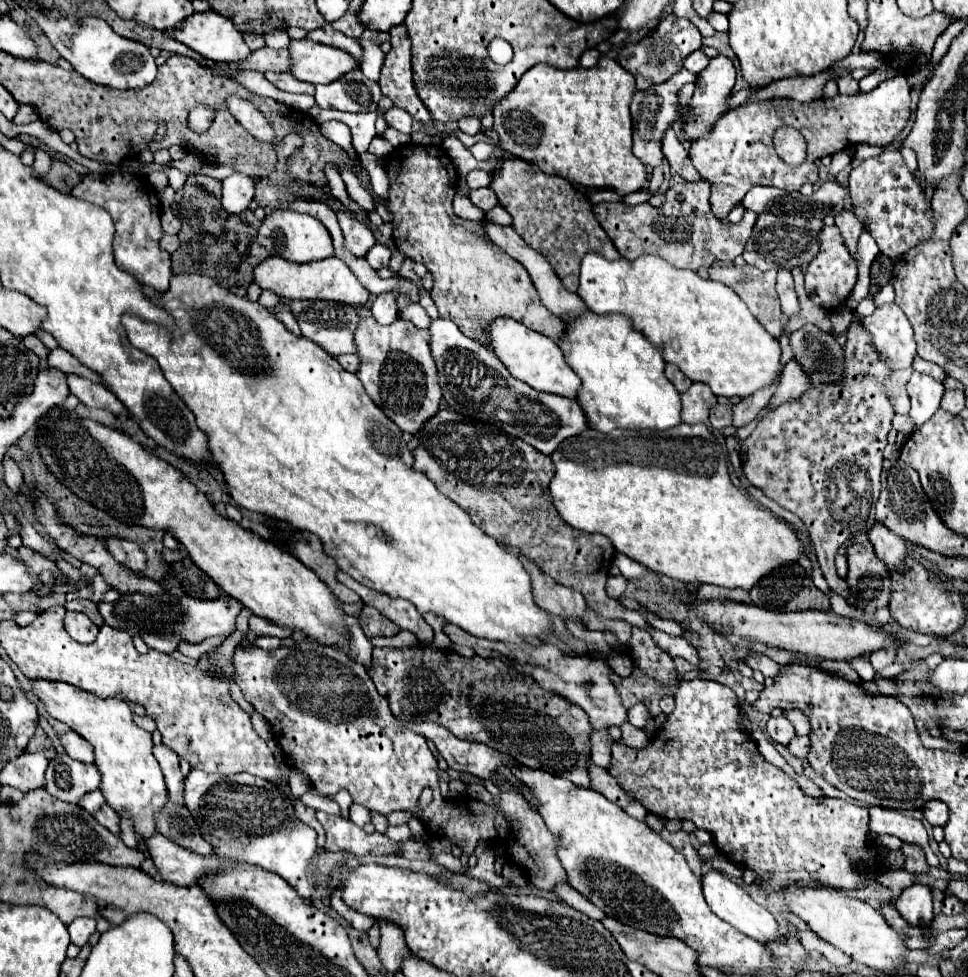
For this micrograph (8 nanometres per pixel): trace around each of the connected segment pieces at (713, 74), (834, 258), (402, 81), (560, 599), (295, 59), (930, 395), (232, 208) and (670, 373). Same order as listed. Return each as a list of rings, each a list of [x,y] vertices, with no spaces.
[[[716,56],[710,60],[708,68],[702,70],[698,74],[696,80],[696,88],[694,88],[694,96],[688,102],[690,110],[684,110],[682,114],[682,134],[684,134],[684,142],[692,142],[698,140],[698,136],[706,136],[712,130],[712,124],[730,110],[730,96],[732,96],[732,88],[736,82],[736,70],[734,64],[726,58],[726,56]]]
[[[824,226],[818,232],[818,242],[820,242],[820,252],[812,258],[812,262],[808,264],[806,274],[804,274],[806,292],[816,306],[820,306],[824,310],[836,310],[836,308],[844,306],[848,294],[852,292],[858,278],[858,268],[856,268],[854,258],[847,248],[844,248],[842,236],[836,226]]]
[[[404,24],[390,30],[390,42],[392,50],[386,54],[386,60],[382,64],[382,76],[378,80],[382,94],[388,96],[394,102],[394,106],[400,106],[406,112],[410,112],[416,122],[432,130],[432,116],[420,102],[412,82],[412,68],[410,68],[412,42],[408,38],[408,30],[404,28]]]
[[[498,542],[498,544],[506,552],[518,556],[520,562],[524,564],[524,568],[530,574],[530,580],[532,580],[532,594],[534,594],[536,606],[540,606],[542,610],[556,614],[556,616],[574,616],[578,620],[584,616],[586,600],[580,592],[566,588],[566,586],[560,586],[550,576],[544,576],[544,572],[540,572],[528,558],[524,558],[518,548],[512,548],[504,542]]]
[[[290,40],[288,52],[290,74],[310,84],[330,84],[358,66],[350,54],[312,40]]]
[[[912,372],[908,380],[908,396],[912,402],[910,416],[916,426],[922,426],[932,418],[932,414],[940,408],[940,400],[944,394],[944,386],[926,374]]]
[[[234,172],[232,176],[222,180],[222,208],[228,214],[240,214],[248,208],[254,198],[254,180],[242,172]]]
[[[666,364],[666,378],[674,384],[674,388],[678,390],[678,392],[686,392],[690,386],[692,386],[692,380],[688,380],[674,364]]]

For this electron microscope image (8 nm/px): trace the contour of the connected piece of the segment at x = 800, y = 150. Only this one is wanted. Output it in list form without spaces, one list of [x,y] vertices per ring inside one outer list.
[[[780,128],[774,134],[774,148],[778,156],[790,166],[800,166],[806,160],[806,142],[800,138],[798,130],[792,128]]]

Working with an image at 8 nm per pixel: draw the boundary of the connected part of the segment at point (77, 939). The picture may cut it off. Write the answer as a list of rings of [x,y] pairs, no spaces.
[[[88,916],[76,918],[76,920],[68,926],[70,940],[72,940],[72,944],[76,944],[76,946],[84,946],[84,944],[88,942],[90,934],[94,934],[94,930],[96,930],[96,920],[94,920],[94,918],[88,918]]]

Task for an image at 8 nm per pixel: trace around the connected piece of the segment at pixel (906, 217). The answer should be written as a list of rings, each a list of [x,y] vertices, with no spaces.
[[[884,150],[880,156],[864,160],[858,168],[850,174],[850,198],[854,206],[856,218],[864,224],[864,228],[872,234],[882,254],[890,258],[900,258],[904,252],[914,248],[916,244],[922,244],[932,236],[932,206],[930,200],[926,200],[924,188],[918,184],[914,172],[908,172],[908,166],[904,164],[904,158],[898,150]]]

